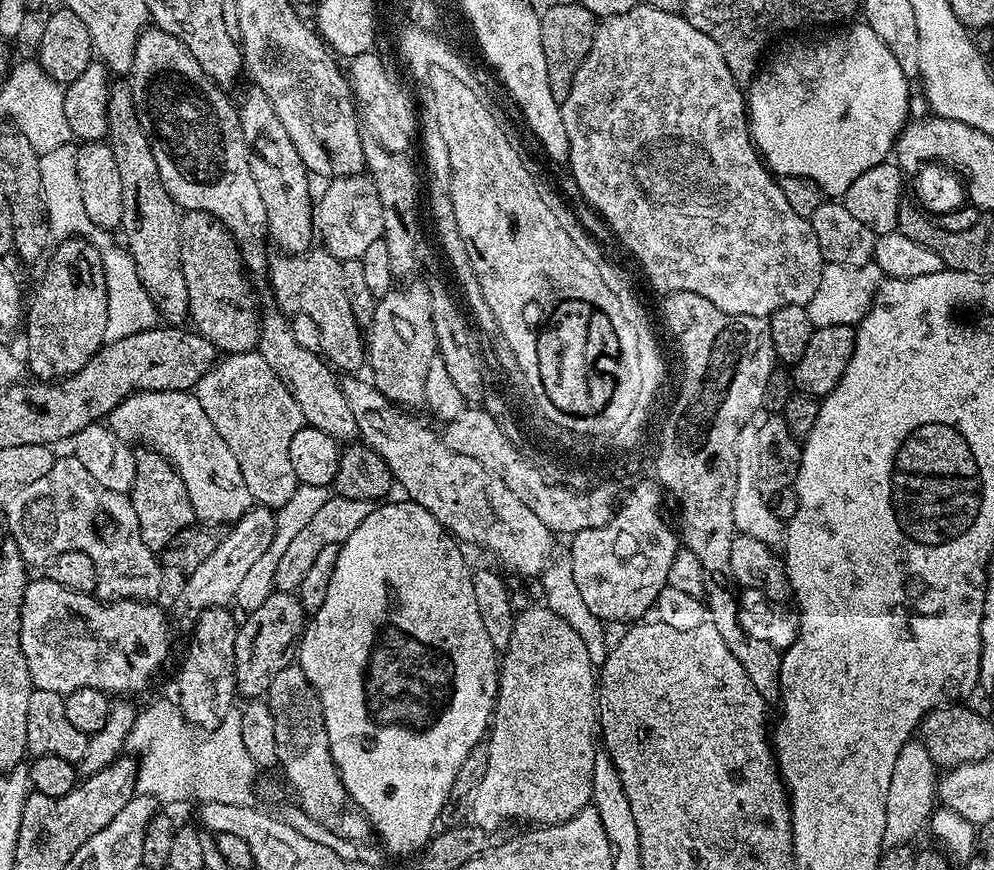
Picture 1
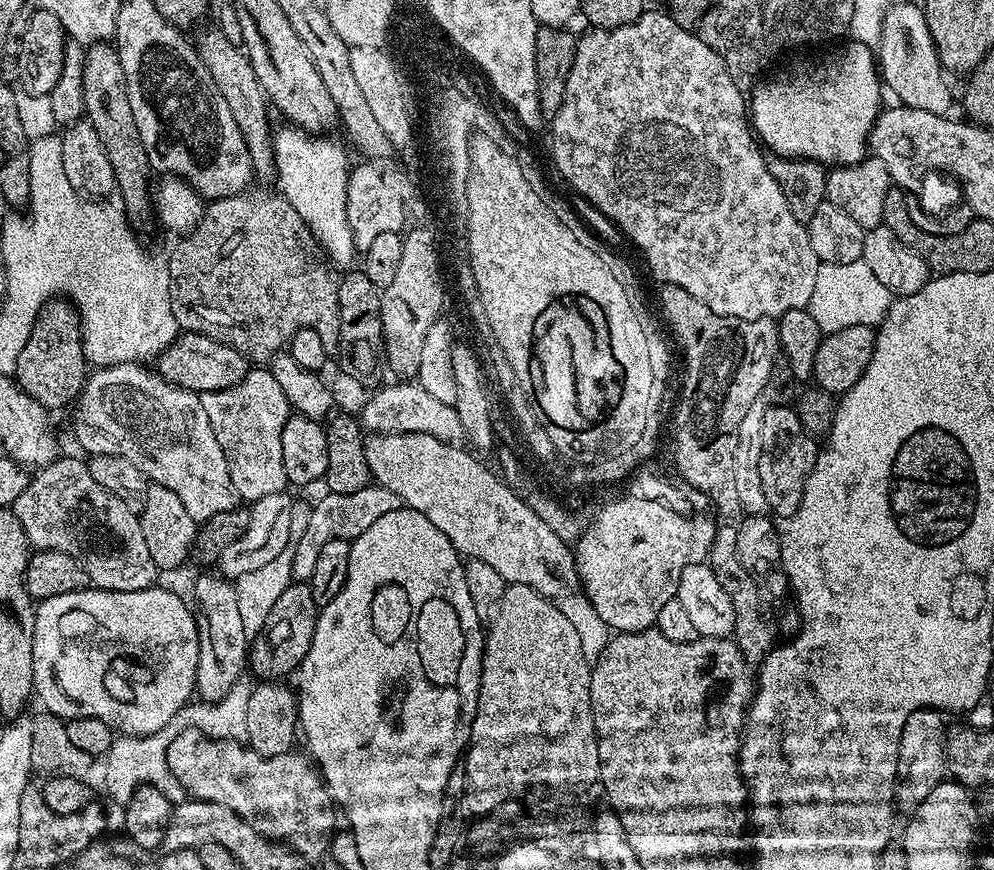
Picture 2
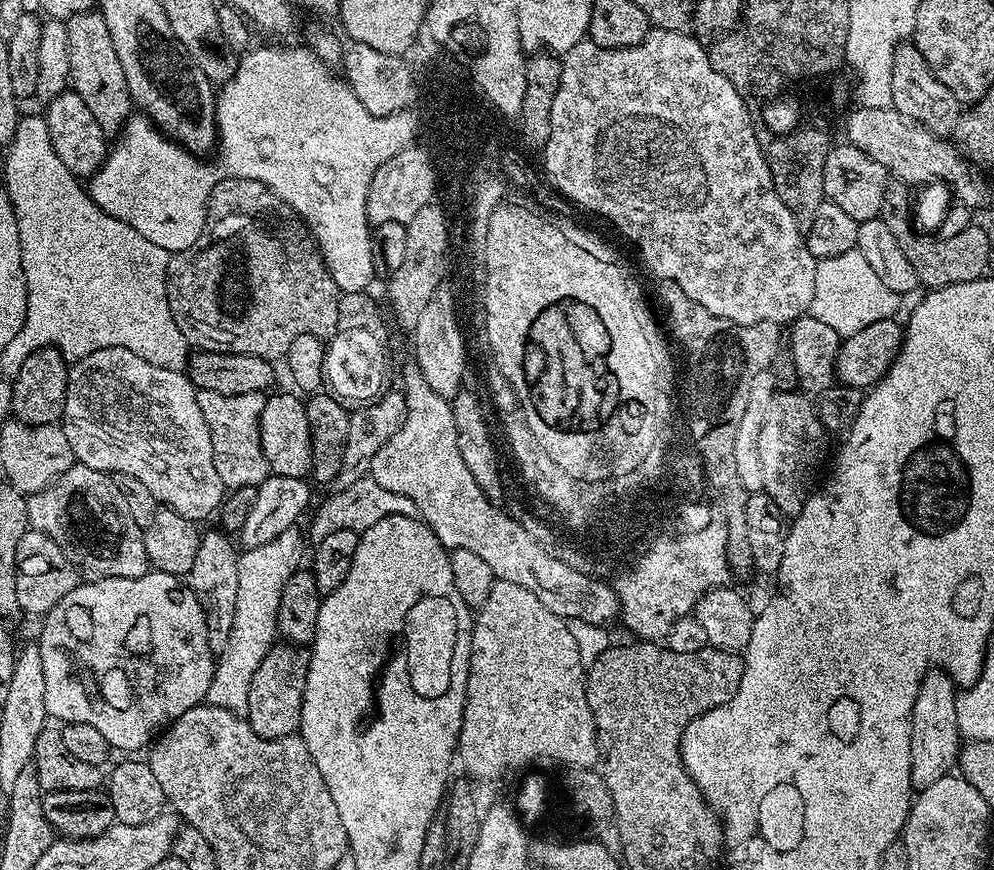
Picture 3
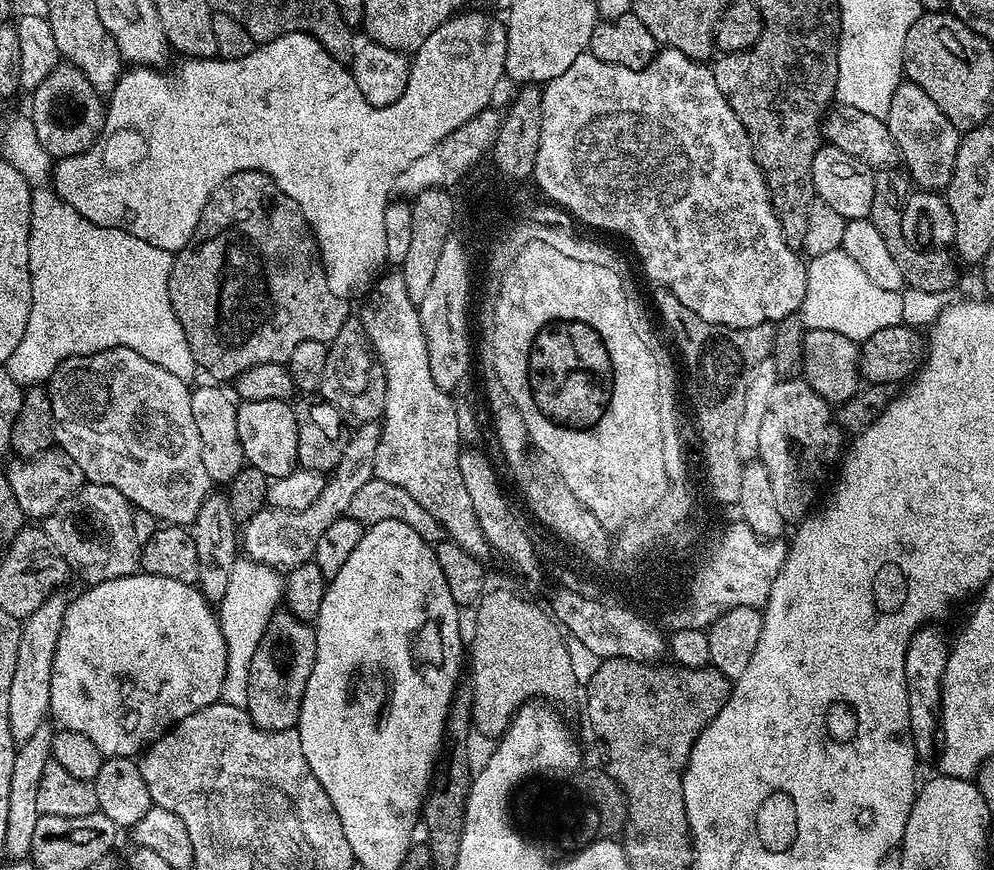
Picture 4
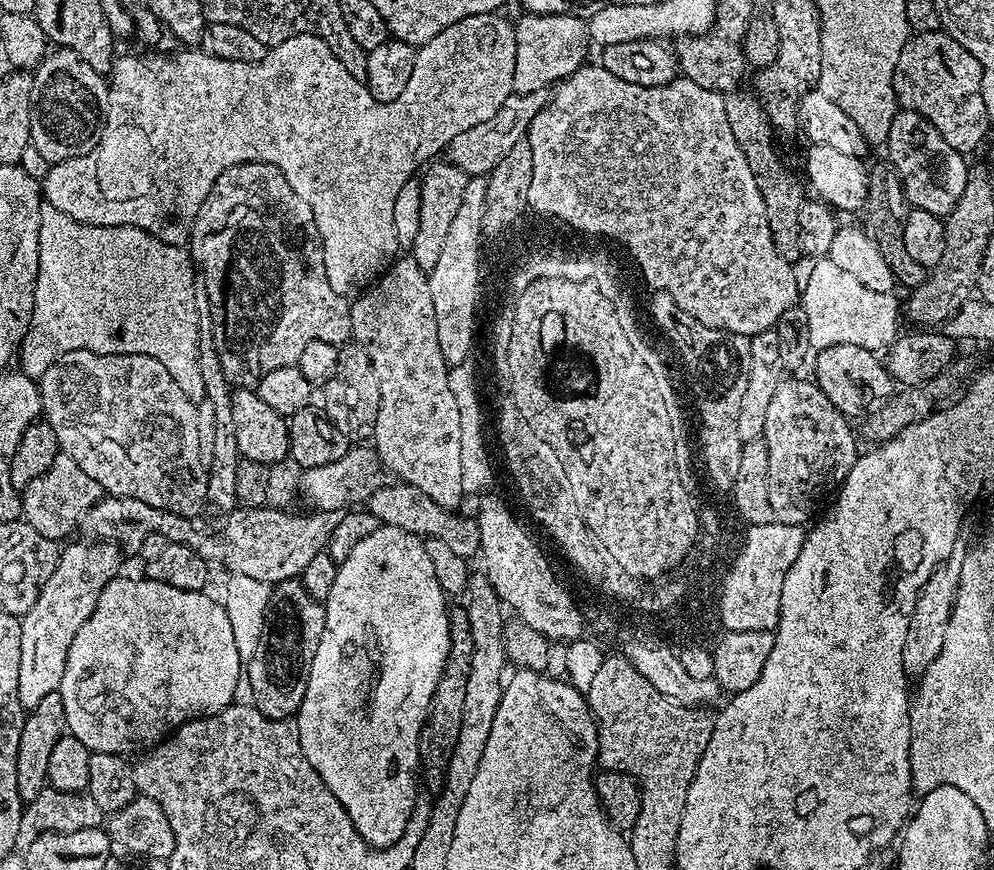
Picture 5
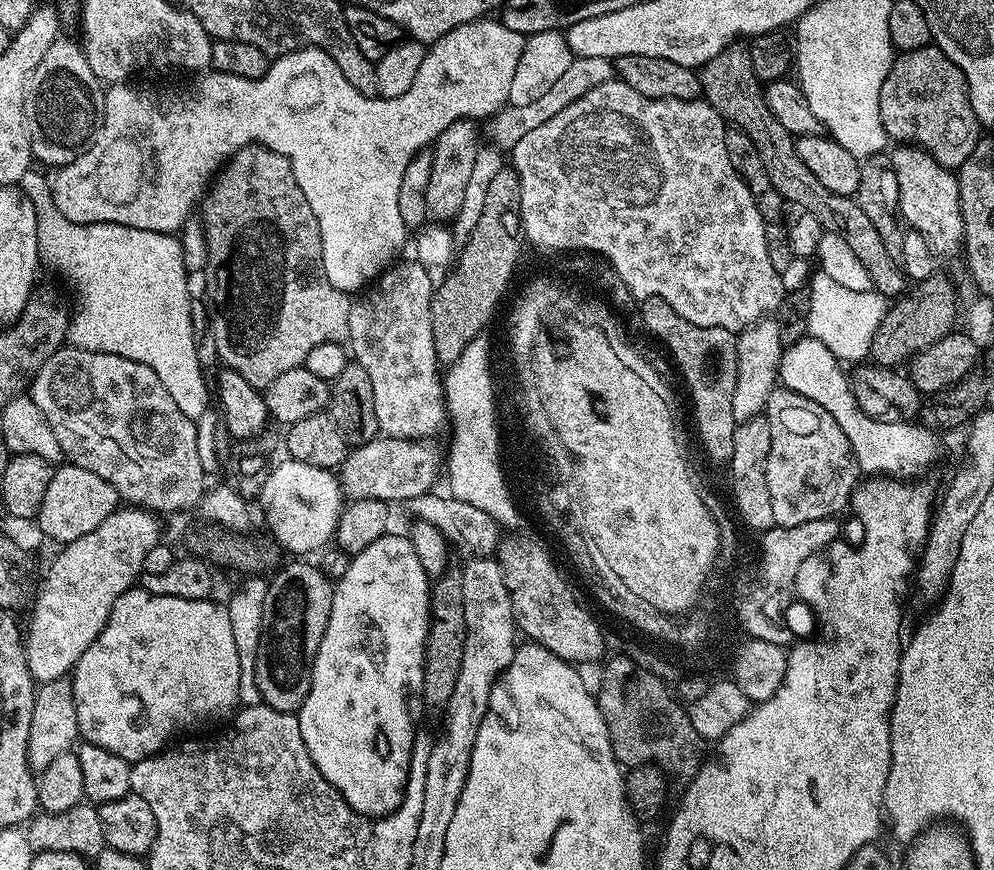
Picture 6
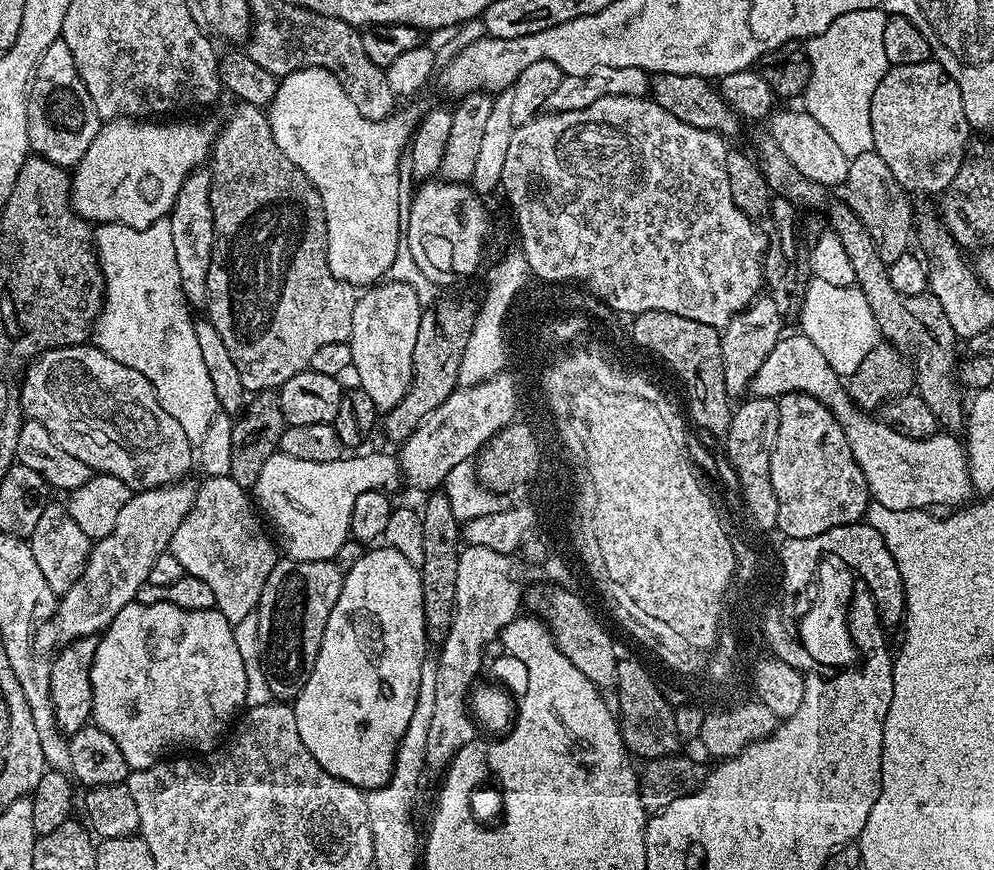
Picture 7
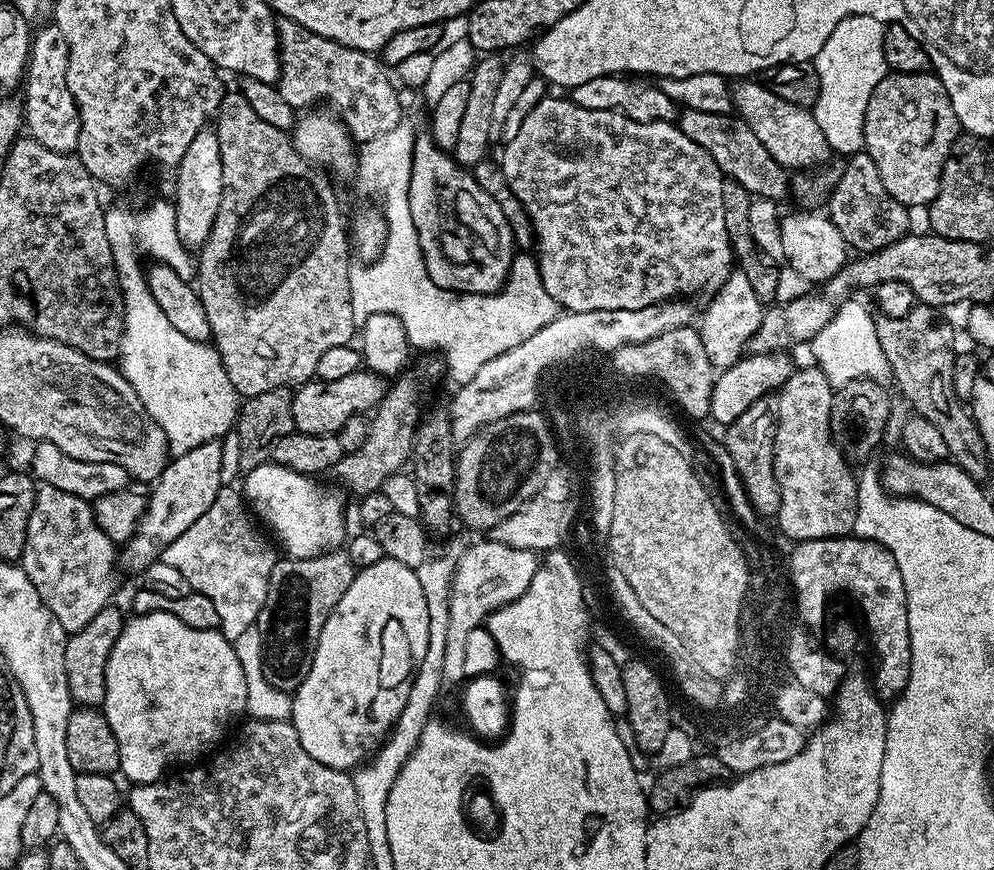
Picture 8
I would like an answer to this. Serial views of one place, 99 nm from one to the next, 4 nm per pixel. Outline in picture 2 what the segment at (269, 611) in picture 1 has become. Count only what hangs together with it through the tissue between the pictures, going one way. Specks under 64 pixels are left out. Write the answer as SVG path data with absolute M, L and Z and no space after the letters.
M293 582L282 595L274 607L270 609L260 632L251 637L247 655L247 667L253 674L264 682L278 682L297 671L301 662L310 650L310 642L314 638L318 606L314 602L314 594L306 582Z

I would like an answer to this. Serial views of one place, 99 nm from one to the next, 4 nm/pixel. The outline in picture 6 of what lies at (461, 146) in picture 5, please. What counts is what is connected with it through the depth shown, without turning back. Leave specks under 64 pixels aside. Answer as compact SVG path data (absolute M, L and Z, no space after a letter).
M577 56L570 62L570 70L546 90L546 94L541 94L538 102L529 102L527 106L514 106L508 104L500 109L495 116L487 121L488 128L492 131L491 143L501 150L511 150L522 142L522 137L530 134L530 130L535 130L537 126L542 126L542 122L550 122L554 114L559 114L561 110L566 110L570 102L578 102L582 94L594 90L594 86L602 86L602 82L610 82L616 76L616 65L606 58L582 58Z

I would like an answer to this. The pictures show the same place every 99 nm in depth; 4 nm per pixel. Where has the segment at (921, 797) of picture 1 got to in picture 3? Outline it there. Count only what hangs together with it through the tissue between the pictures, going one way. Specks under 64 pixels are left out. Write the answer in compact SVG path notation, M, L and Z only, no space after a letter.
M933 670L922 678L914 698L912 719L908 721L910 734L910 782L919 790L938 782L957 767L962 737L958 730L956 697L958 689L946 673Z

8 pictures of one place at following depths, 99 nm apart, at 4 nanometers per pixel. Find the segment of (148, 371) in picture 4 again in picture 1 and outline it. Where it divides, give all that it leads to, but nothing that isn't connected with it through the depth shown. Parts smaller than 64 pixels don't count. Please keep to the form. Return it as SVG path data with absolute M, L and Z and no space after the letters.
M191 391L187 392L134 392L132 395L126 397L126 399L117 405L113 409L112 413L106 418L106 424L108 428L111 429L111 432L114 435L117 435L118 438L125 442L133 442L132 440L137 440L140 443L140 446L143 446L145 449L157 452L159 456L165 456L169 462L171 462L175 468L176 472L182 478L182 482L186 482L186 494L190 494L190 502L194 506L196 511L196 520L203 522L205 524L222 524L225 526L231 526L236 523L237 520L240 520L247 512L254 507L254 501L250 494L250 490L247 489L246 481L242 478L242 472L239 470L238 459L234 458L233 451L230 450L230 447L226 446L226 442L222 440L220 434L215 430L214 425L210 422L209 418L206 416L204 410L202 410L202 405L198 402L198 398Z

